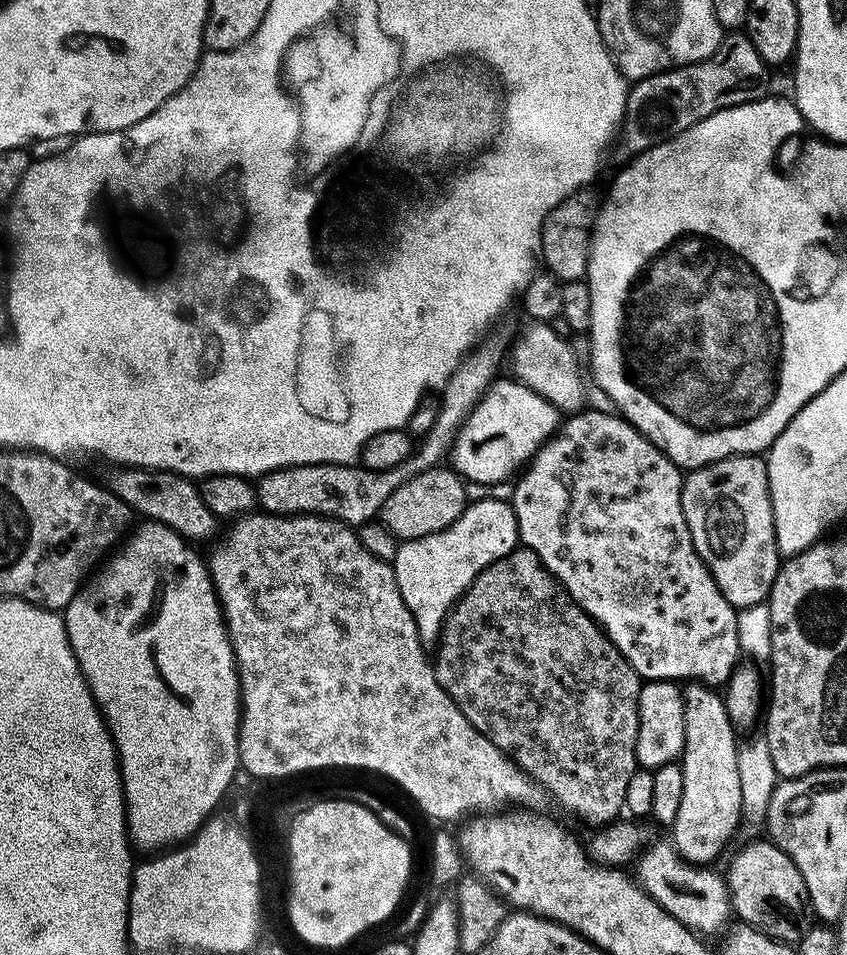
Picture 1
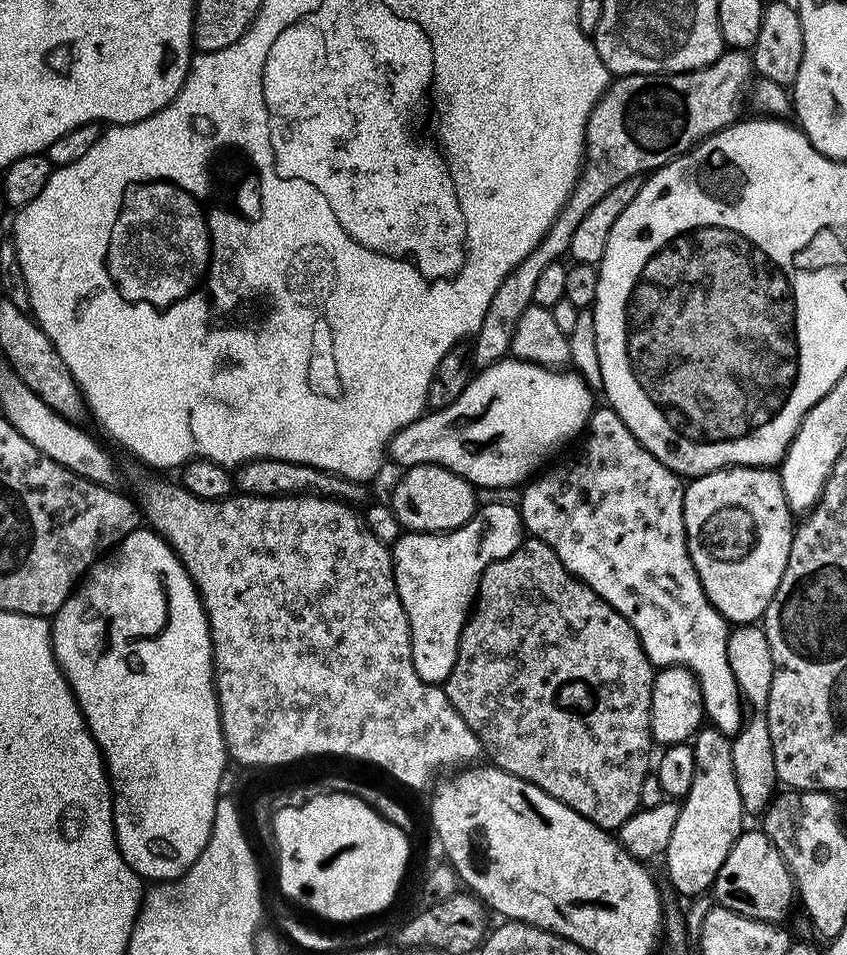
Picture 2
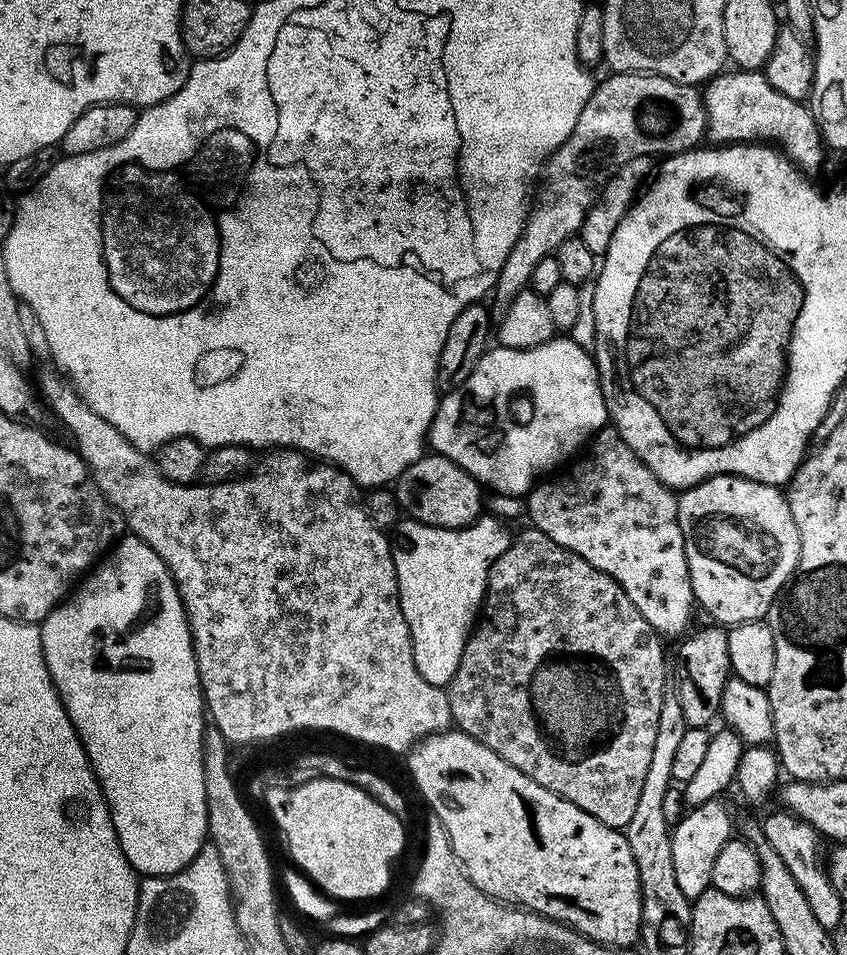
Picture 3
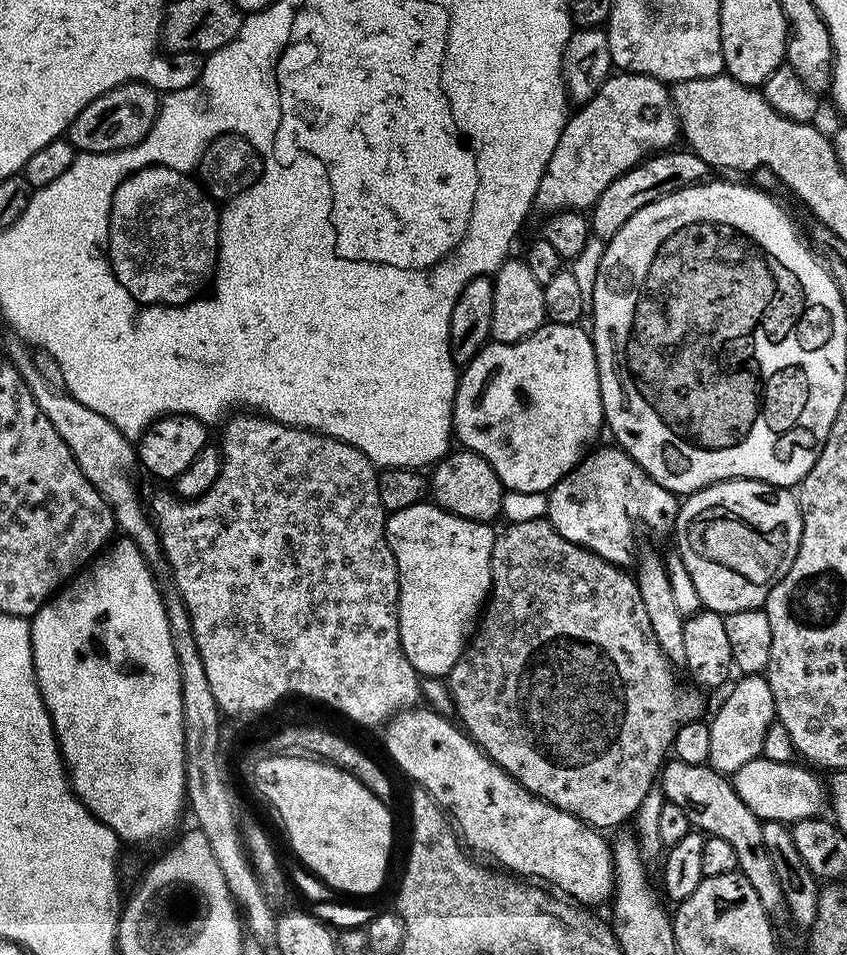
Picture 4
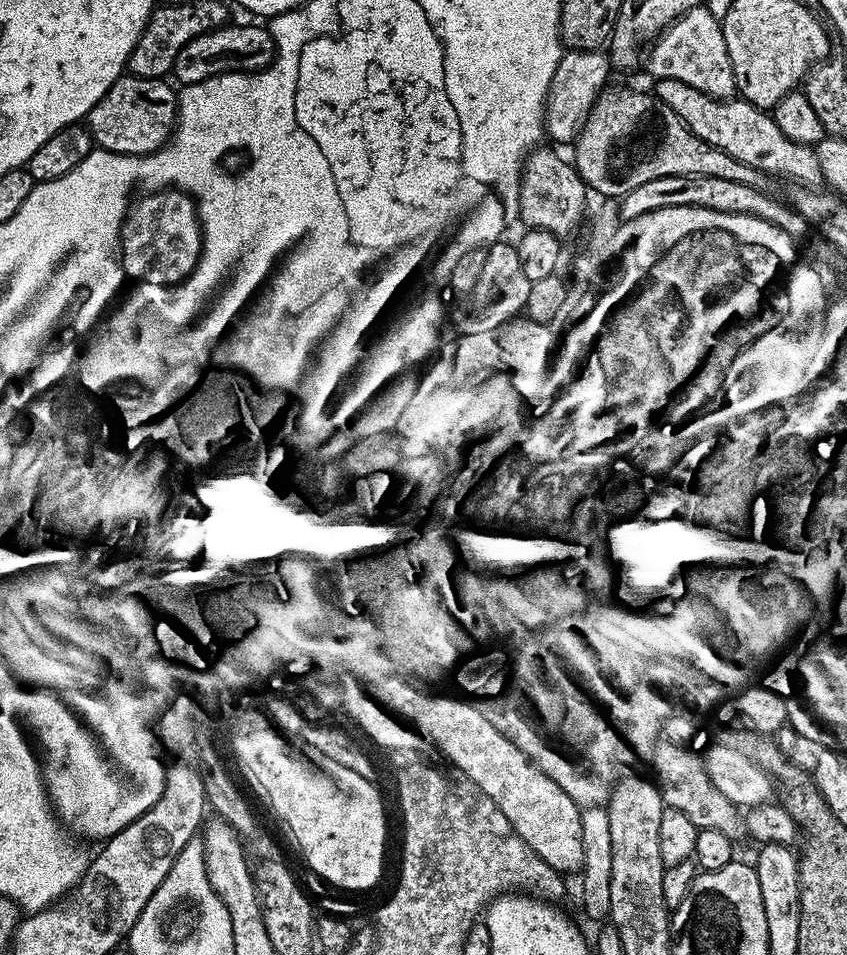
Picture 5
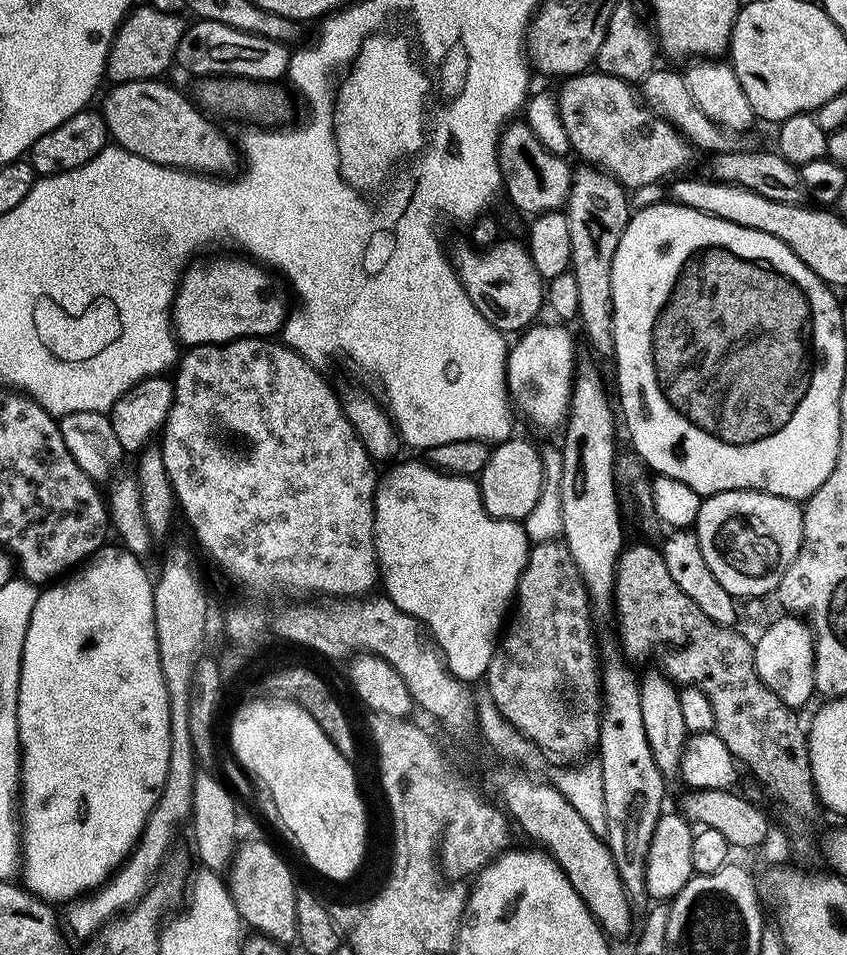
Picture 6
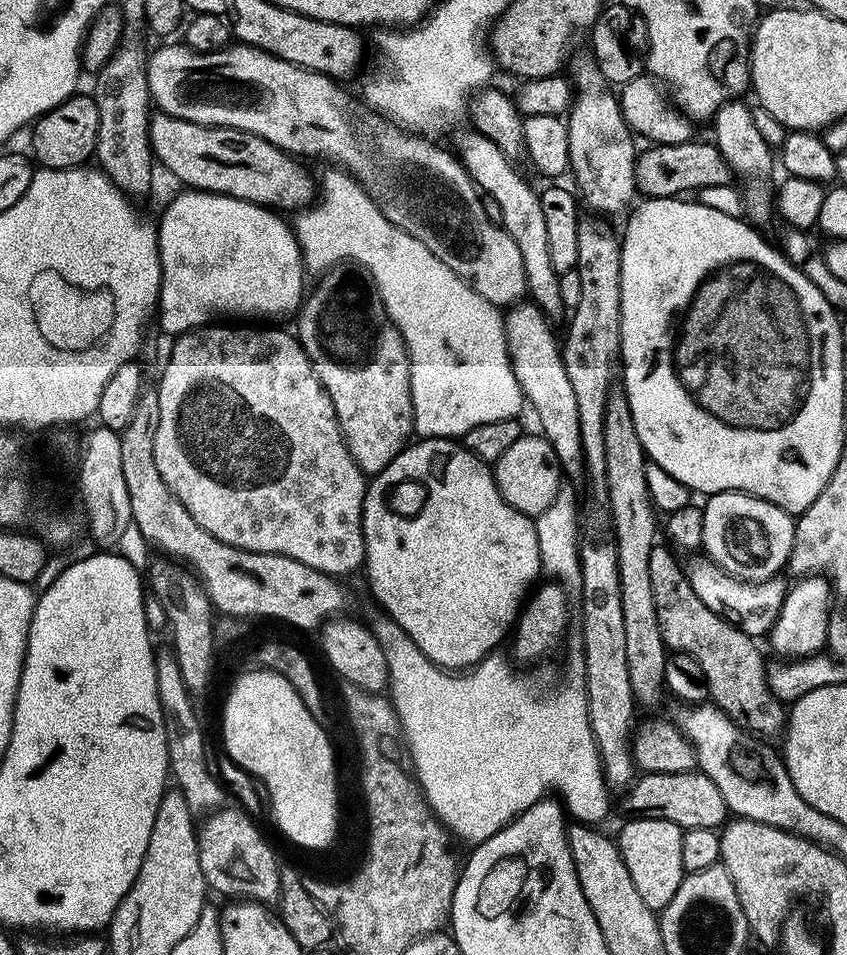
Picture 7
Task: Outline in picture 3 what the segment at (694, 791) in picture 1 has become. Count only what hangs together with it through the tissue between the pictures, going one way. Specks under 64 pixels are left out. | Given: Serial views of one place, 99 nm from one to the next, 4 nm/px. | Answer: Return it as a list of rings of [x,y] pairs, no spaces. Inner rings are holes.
[[[716,798],[708,800],[697,808],[691,809],[687,814],[681,815],[670,832],[676,882],[680,890],[692,900],[701,896],[711,885],[714,858],[733,835],[732,820],[719,802],[720,800]]]

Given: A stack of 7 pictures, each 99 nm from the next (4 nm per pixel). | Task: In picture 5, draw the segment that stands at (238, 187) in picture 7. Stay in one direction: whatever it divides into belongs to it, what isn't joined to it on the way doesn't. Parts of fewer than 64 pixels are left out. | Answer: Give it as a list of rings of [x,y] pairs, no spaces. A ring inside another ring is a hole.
[[[131,74],[125,75],[123,78],[116,80],[114,86],[110,86],[110,90],[102,97],[94,107],[88,111],[86,117],[86,127],[92,134],[92,139],[105,152],[117,152],[123,156],[149,156],[152,152],[159,152],[165,144],[173,139],[174,129],[178,124],[178,96],[172,88],[168,85],[167,79],[161,78],[159,80],[151,80],[150,78],[142,78],[141,76],[133,76]]]

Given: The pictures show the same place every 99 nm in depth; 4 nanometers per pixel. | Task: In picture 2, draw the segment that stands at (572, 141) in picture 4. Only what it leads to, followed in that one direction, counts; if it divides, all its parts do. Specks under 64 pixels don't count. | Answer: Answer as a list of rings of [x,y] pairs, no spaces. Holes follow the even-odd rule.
[[[725,50],[710,66],[698,70],[622,76],[609,83],[588,119],[580,179],[568,195],[564,210],[556,215],[556,221],[538,246],[502,278],[502,286],[494,290],[490,306],[486,306],[482,326],[470,344],[470,359],[477,369],[503,360],[511,353],[514,330],[532,304],[538,277],[546,266],[557,263],[560,255],[567,253],[570,238],[590,206],[607,191],[614,190],[618,182],[636,180],[639,172],[651,173],[706,137],[727,128],[737,119],[736,106],[743,96],[745,99],[753,80],[751,55],[744,50]]]

